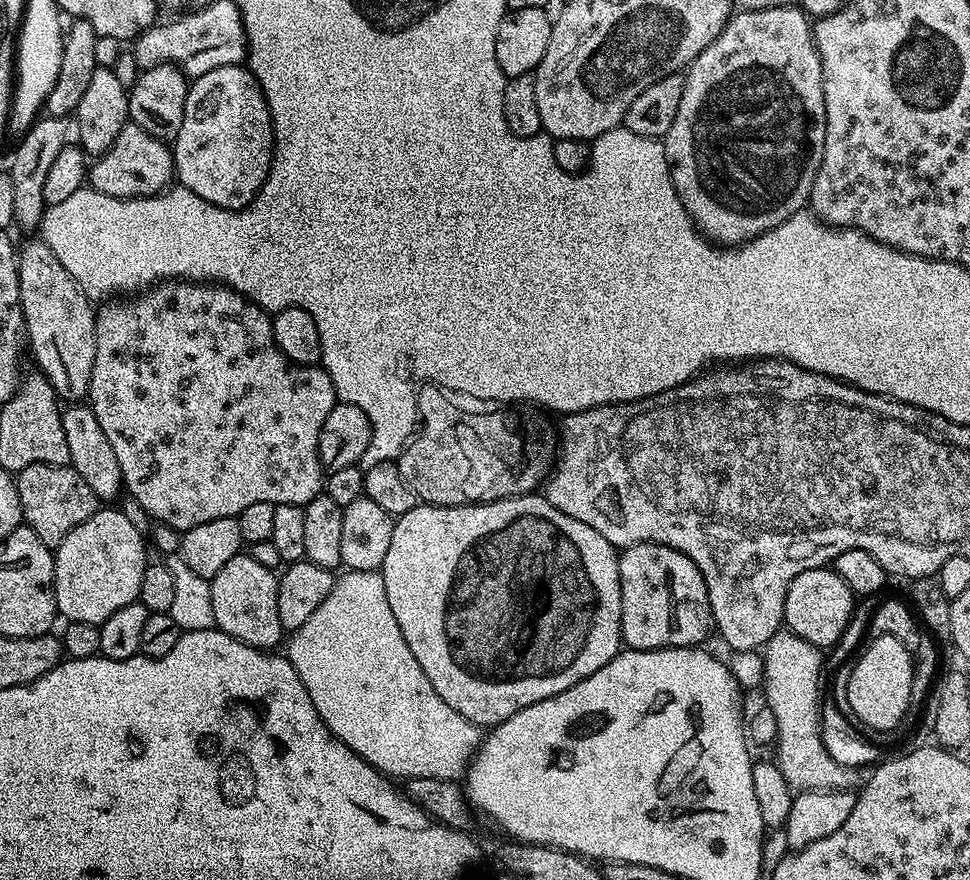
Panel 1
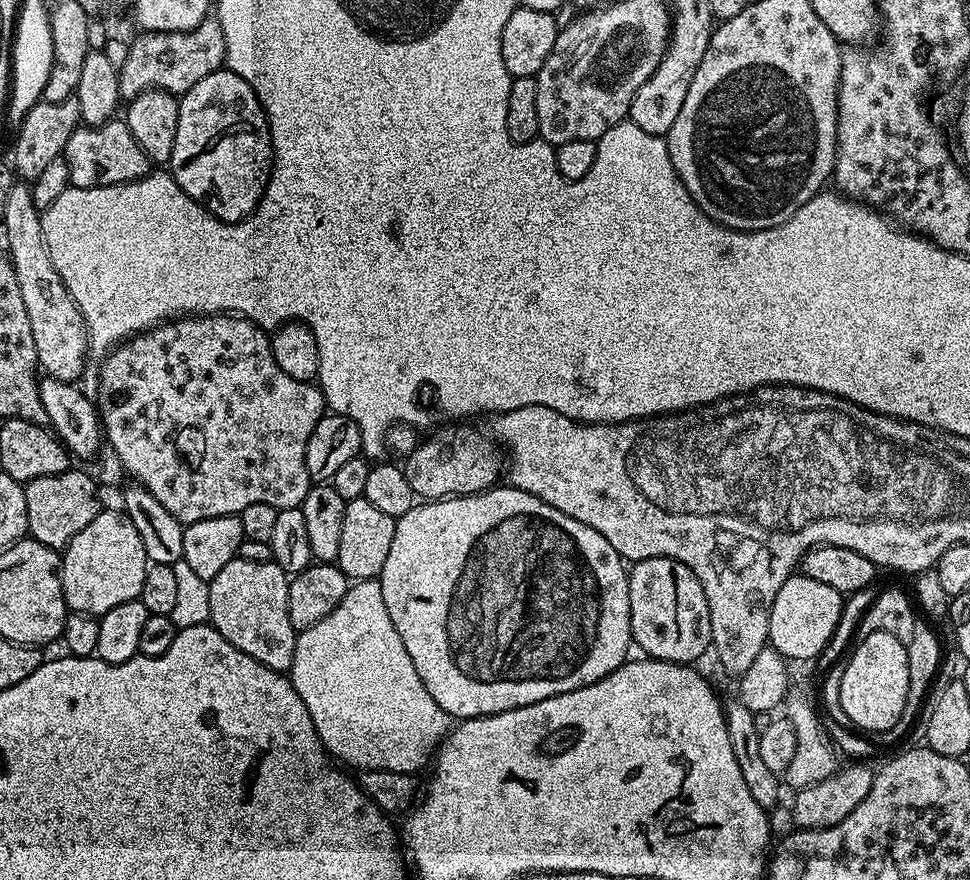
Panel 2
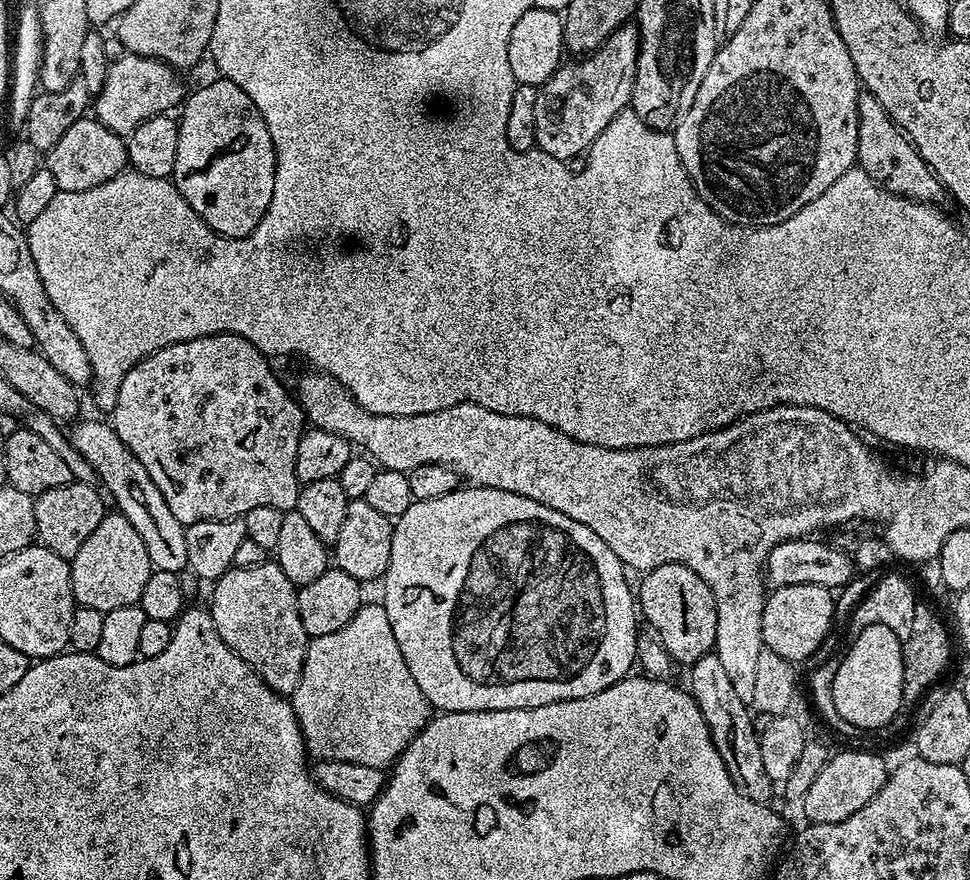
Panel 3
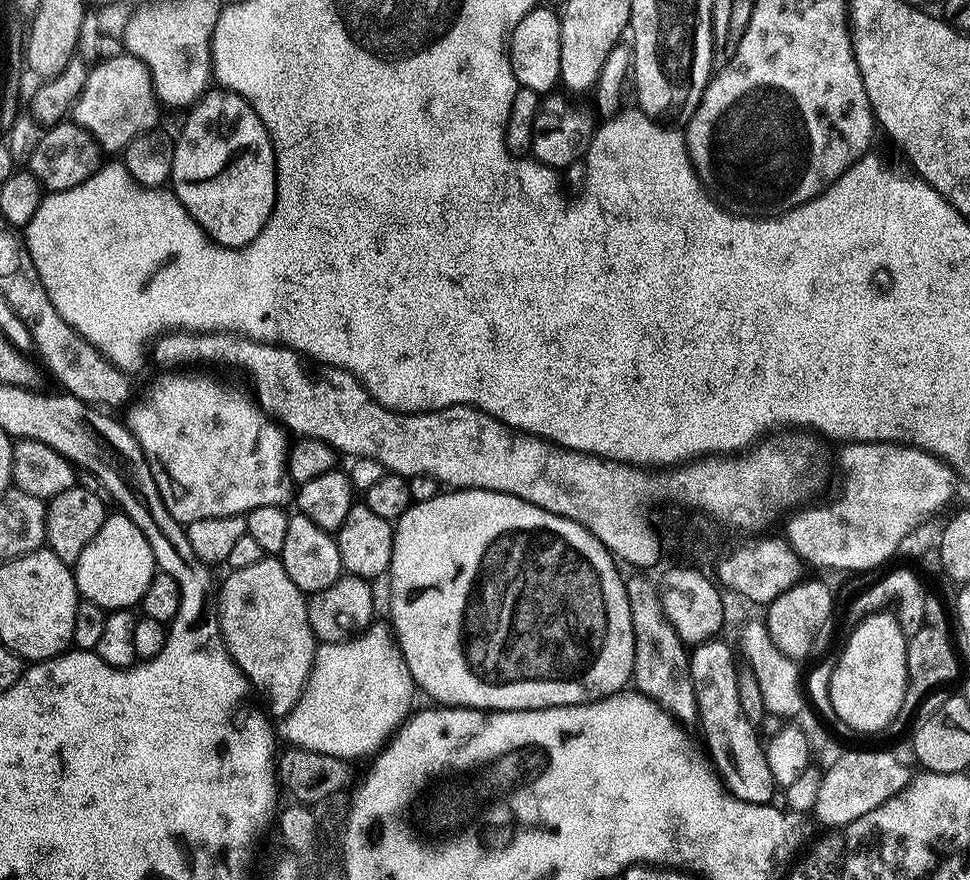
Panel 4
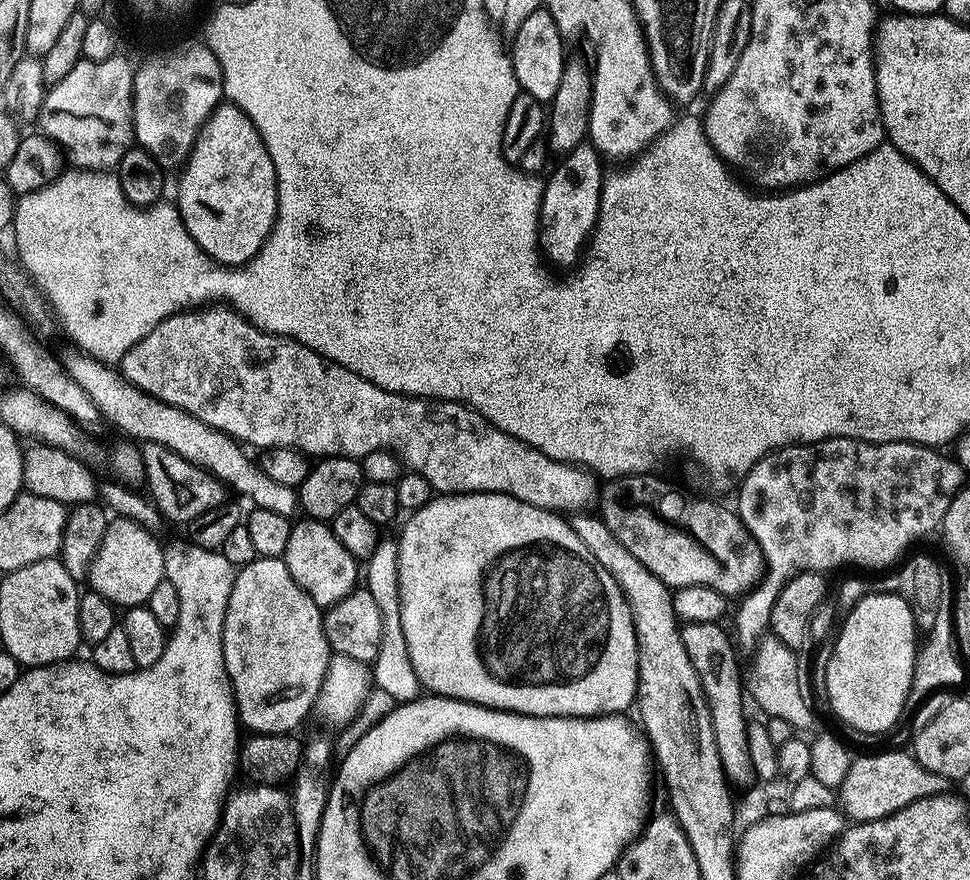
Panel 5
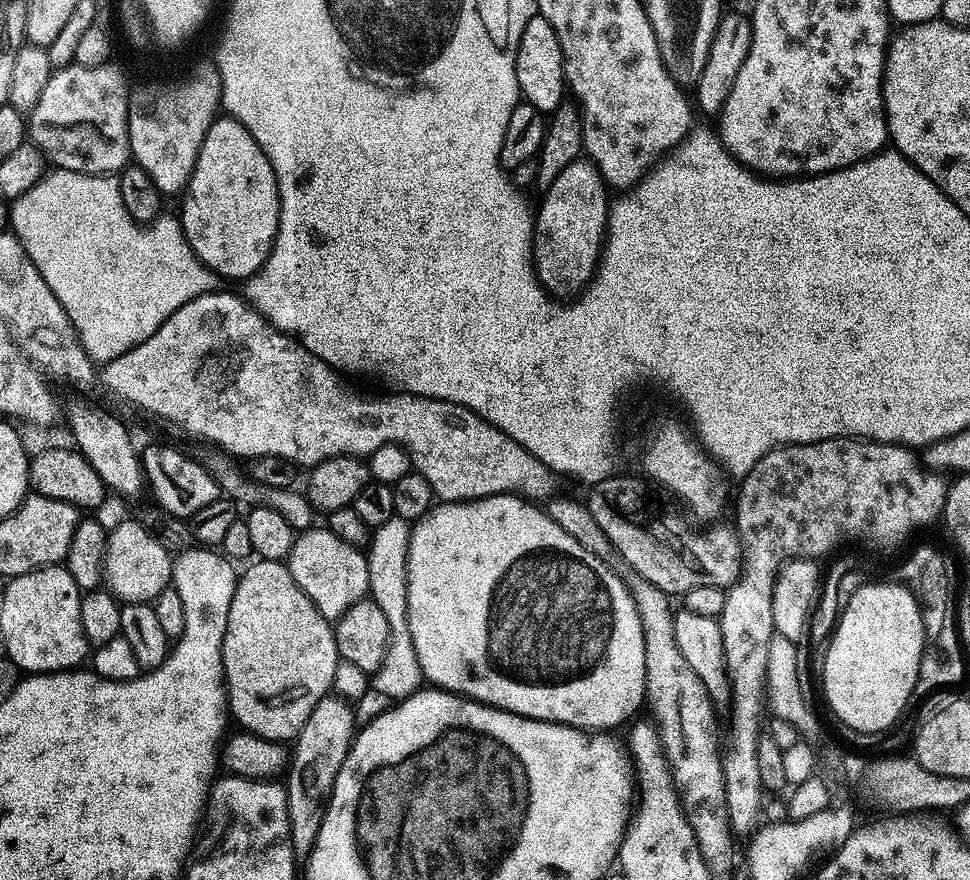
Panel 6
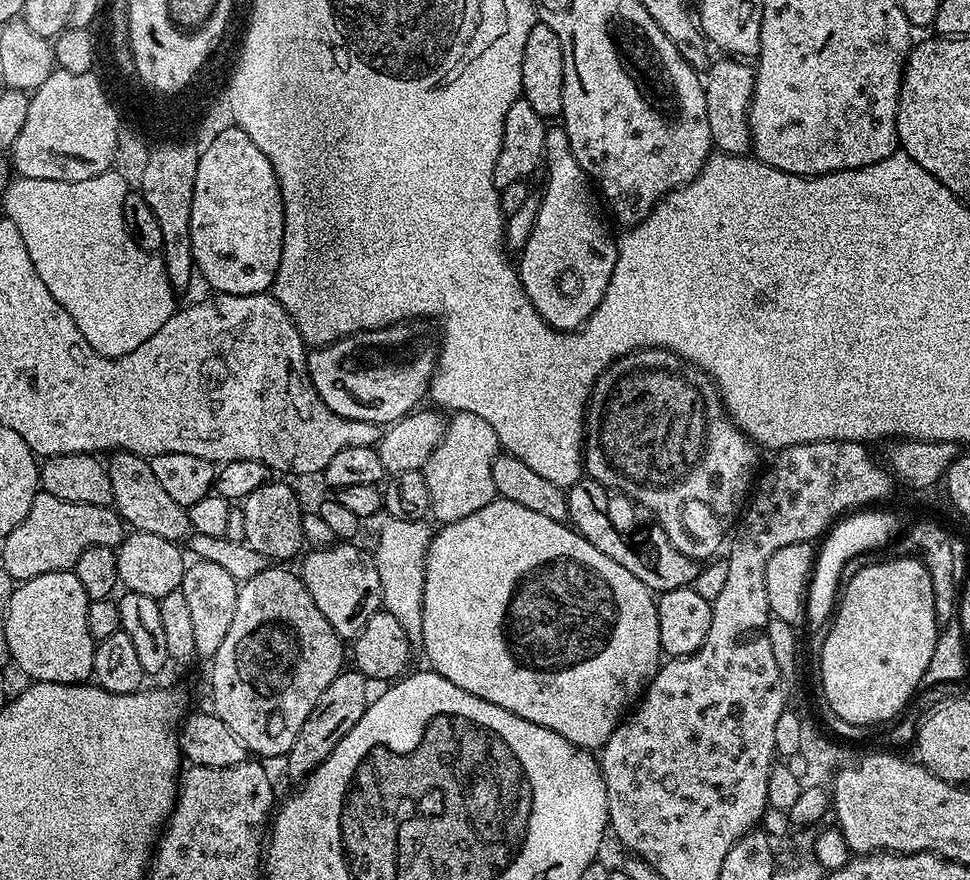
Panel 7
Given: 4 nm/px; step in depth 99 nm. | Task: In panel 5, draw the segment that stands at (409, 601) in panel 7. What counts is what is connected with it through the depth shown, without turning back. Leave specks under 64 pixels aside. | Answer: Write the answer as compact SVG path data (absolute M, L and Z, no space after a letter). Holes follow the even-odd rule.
M381 539L374 554L366 561L362 572L363 583L370 590L374 603L378 606L378 614L382 614L382 638L378 642L378 654L370 664L370 680L376 684L396 704L407 704L417 699L422 689L418 674L414 674L414 666L410 662L410 654L406 650L406 634L402 634L402 614L400 613L400 595L398 594L398 543L395 539Z

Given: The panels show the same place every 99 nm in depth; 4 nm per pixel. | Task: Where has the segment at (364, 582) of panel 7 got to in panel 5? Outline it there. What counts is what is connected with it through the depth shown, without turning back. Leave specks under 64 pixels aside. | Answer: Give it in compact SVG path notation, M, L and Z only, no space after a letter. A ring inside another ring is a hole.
M297 519L290 530L282 559L290 570L290 578L294 578L294 582L298 582L298 586L302 586L322 610L331 608L357 587L358 561L342 542L338 542L338 538L334 538L331 527L323 520Z

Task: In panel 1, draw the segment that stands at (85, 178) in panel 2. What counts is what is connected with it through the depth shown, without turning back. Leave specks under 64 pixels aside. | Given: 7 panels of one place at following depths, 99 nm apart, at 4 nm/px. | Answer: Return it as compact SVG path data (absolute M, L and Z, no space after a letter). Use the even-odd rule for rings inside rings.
M131 122L124 125L122 134L118 134L118 138L114 138L114 146L110 146L110 150L99 157L93 164L96 165L93 168L91 165L86 172L87 183L96 192L110 194L114 198L122 198L123 200L142 198L143 196L156 196L160 192L165 191L174 180L173 149L165 141L146 134L146 130L142 130L142 126Z

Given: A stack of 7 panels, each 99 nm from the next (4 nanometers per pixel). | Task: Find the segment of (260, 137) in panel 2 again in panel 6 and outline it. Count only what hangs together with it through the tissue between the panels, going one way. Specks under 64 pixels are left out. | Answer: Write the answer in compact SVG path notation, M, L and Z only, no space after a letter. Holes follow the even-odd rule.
M231 118L220 119L213 119L206 130L178 219L192 253L206 268L217 277L244 282L259 272L276 240L280 191L274 166L250 130Z

